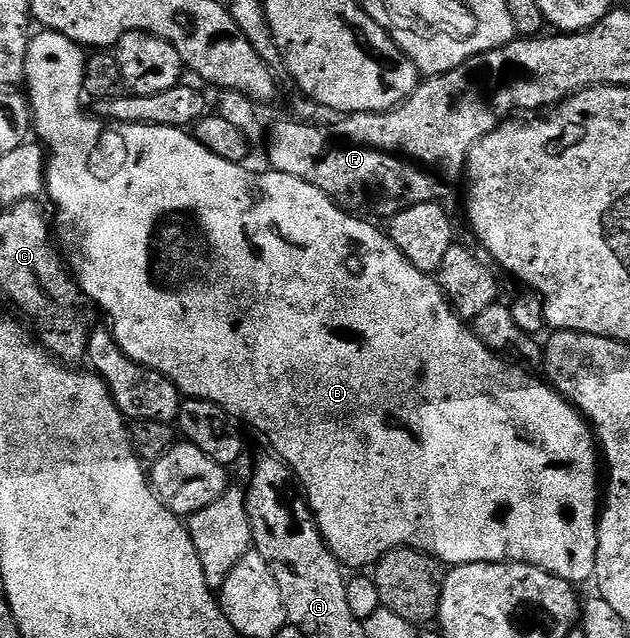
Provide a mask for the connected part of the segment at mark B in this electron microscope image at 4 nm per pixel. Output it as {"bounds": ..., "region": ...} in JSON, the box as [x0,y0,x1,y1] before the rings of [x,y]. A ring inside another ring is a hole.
{"bounds":[23,29,603,584],"region":[[[42,29],[37,33],[34,33],[29,39],[29,47],[25,56],[23,86],[26,86],[24,89],[27,91],[27,101],[31,107],[32,125],[35,128],[37,125],[37,134],[42,138],[40,141],[47,147],[44,189],[47,194],[49,192],[49,198],[53,201],[54,208],[58,210],[58,220],[69,225],[65,230],[65,242],[69,245],[69,258],[67,254],[68,269],[71,274],[77,277],[77,282],[81,285],[82,292],[109,317],[110,324],[108,323],[108,325],[111,327],[111,333],[113,339],[117,342],[117,347],[127,356],[131,356],[131,360],[135,360],[141,366],[146,366],[148,370],[157,370],[163,376],[170,378],[177,385],[177,389],[181,391],[182,395],[211,400],[215,404],[227,408],[227,412],[233,415],[234,418],[238,420],[246,418],[259,433],[269,434],[270,444],[277,449],[274,450],[276,457],[280,458],[292,470],[293,477],[303,487],[303,493],[307,501],[309,501],[309,507],[313,513],[313,519],[317,522],[317,528],[321,531],[321,535],[325,537],[329,550],[337,557],[338,562],[346,567],[369,565],[369,567],[372,567],[381,561],[384,554],[390,554],[393,550],[408,548],[432,554],[438,562],[449,568],[462,566],[463,564],[475,564],[476,562],[526,562],[529,566],[538,566],[540,570],[545,570],[549,574],[554,574],[574,584],[585,582],[588,578],[590,581],[596,575],[597,520],[599,507],[603,502],[603,462],[599,457],[599,443],[585,417],[554,386],[550,386],[544,377],[538,376],[536,378],[533,375],[536,373],[516,364],[510,364],[496,352],[489,350],[487,344],[483,344],[477,339],[477,335],[466,325],[461,315],[454,310],[451,303],[449,303],[449,299],[441,291],[441,285],[438,284],[436,277],[421,274],[419,268],[415,268],[415,264],[411,264],[411,260],[407,260],[407,256],[403,256],[403,252],[399,252],[399,248],[395,248],[395,244],[389,239],[389,235],[384,229],[376,230],[371,223],[360,222],[359,219],[352,218],[347,211],[340,210],[337,207],[340,205],[319,188],[315,188],[295,176],[287,176],[286,174],[276,172],[252,174],[251,171],[244,170],[246,167],[242,163],[228,162],[211,152],[207,152],[207,148],[203,148],[203,144],[199,144],[192,133],[175,126],[122,126],[113,124],[108,127],[110,130],[105,130],[106,123],[104,121],[93,116],[84,118],[83,115],[77,114],[76,108],[73,107],[73,86],[75,90],[73,53],[78,53],[79,47],[76,42],[72,42],[67,36],[56,34],[53,30]]]}

